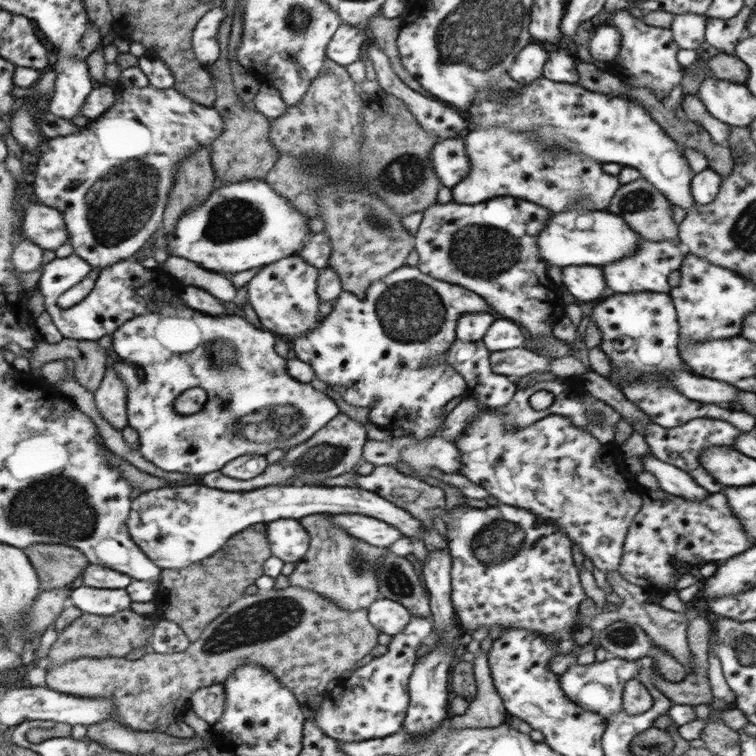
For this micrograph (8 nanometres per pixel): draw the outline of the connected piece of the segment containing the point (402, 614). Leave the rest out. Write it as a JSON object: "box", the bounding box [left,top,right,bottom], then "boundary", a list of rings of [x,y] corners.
{"box":[367,598,411,637],"boundary":[[[383,598],[370,604],[367,615],[380,633],[389,634],[391,637],[397,635],[411,618],[411,614],[403,604]]]}

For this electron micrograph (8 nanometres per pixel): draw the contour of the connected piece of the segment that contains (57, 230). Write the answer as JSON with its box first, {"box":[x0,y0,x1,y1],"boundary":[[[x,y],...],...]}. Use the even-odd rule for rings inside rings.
{"box":[22,199,69,251],"boundary":[[[29,199],[24,200],[22,216],[22,238],[34,241],[43,250],[56,251],[62,244],[69,240],[68,225],[65,223],[64,214],[58,209],[46,206],[44,204],[30,202]]]}

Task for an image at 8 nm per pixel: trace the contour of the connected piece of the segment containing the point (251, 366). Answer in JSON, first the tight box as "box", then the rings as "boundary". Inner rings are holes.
{"box":[110,304,338,476],"boundary":[[[186,304],[182,305],[166,305],[158,307],[156,311],[149,312],[146,315],[140,315],[133,319],[127,320],[122,326],[119,326],[112,334],[113,345],[110,347],[116,356],[123,361],[118,361],[111,366],[120,374],[123,383],[126,384],[128,392],[128,413],[129,425],[137,430],[139,436],[139,451],[146,461],[156,465],[159,469],[166,472],[183,472],[184,474],[204,476],[214,471],[220,471],[230,460],[239,458],[240,456],[253,454],[256,456],[264,456],[270,450],[278,447],[286,447],[287,445],[294,447],[294,445],[303,443],[308,440],[315,432],[324,428],[337,414],[338,405],[334,400],[328,397],[325,393],[318,391],[310,385],[310,383],[302,383],[288,375],[286,368],[286,358],[278,355],[274,351],[274,342],[276,342],[276,335],[271,331],[258,329],[251,323],[248,323],[242,316],[230,314],[226,316],[210,316],[209,314],[202,314],[196,312]],[[199,386],[206,391],[208,395],[207,402],[204,403],[202,410],[194,415],[178,415],[174,410],[174,401],[180,394],[189,388],[196,388]]]}

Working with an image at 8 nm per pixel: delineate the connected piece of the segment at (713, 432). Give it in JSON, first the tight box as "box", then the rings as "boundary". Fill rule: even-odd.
{"box":[644,418,742,494],"boundary":[[[694,418],[674,428],[664,428],[658,424],[651,423],[645,427],[644,438],[654,457],[687,472],[698,486],[712,494],[721,493],[722,490],[724,490],[724,485],[716,482],[716,480],[708,474],[706,468],[698,462],[700,453],[704,453],[704,451],[710,447],[728,447],[728,449],[735,449],[734,444],[736,444],[737,438],[742,433],[739,428],[723,420]]]}

